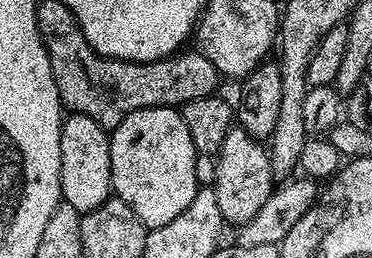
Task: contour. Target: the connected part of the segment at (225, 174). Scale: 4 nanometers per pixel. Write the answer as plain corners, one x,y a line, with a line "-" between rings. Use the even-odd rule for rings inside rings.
235,125
229,133
225,133
225,141
214,163
213,186
224,224
242,225
253,221
257,209
265,205
273,190
271,157
268,148
260,140
251,139
249,133
245,133
242,127

